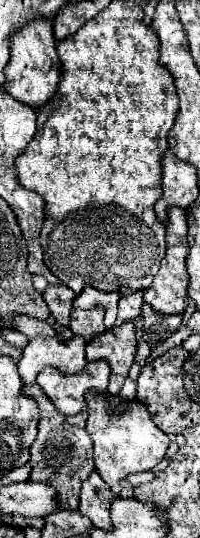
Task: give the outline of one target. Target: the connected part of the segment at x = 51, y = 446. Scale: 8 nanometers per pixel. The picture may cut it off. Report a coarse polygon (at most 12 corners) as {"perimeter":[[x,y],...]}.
{"perimeter":[[37,384],[39,404],[29,480],[49,480],[63,510],[77,510],[93,472],[93,442],[51,406]]}

